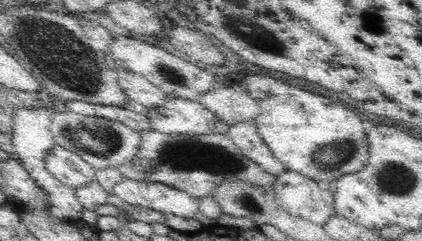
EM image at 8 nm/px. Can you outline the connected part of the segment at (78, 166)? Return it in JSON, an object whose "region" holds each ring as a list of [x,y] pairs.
{"region":[[[53,144],[44,147],[44,166],[59,182],[77,189],[96,180],[96,171],[75,152]]]}

